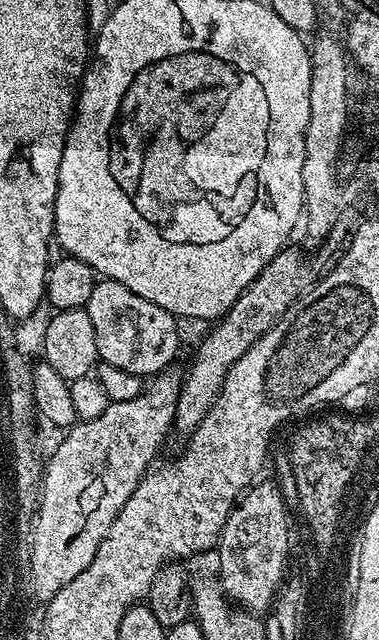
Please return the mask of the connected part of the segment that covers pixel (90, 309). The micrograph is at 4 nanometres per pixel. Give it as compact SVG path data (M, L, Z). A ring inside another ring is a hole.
M101 278L95 290L91 290L91 298L84 310L95 329L100 363L119 366L119 370L127 370L127 374L142 378L152 378L172 365L169 363L177 356L181 332L177 329L178 317L163 310L163 306L155 306L155 302L139 298L135 290L127 290L127 286L119 282Z

